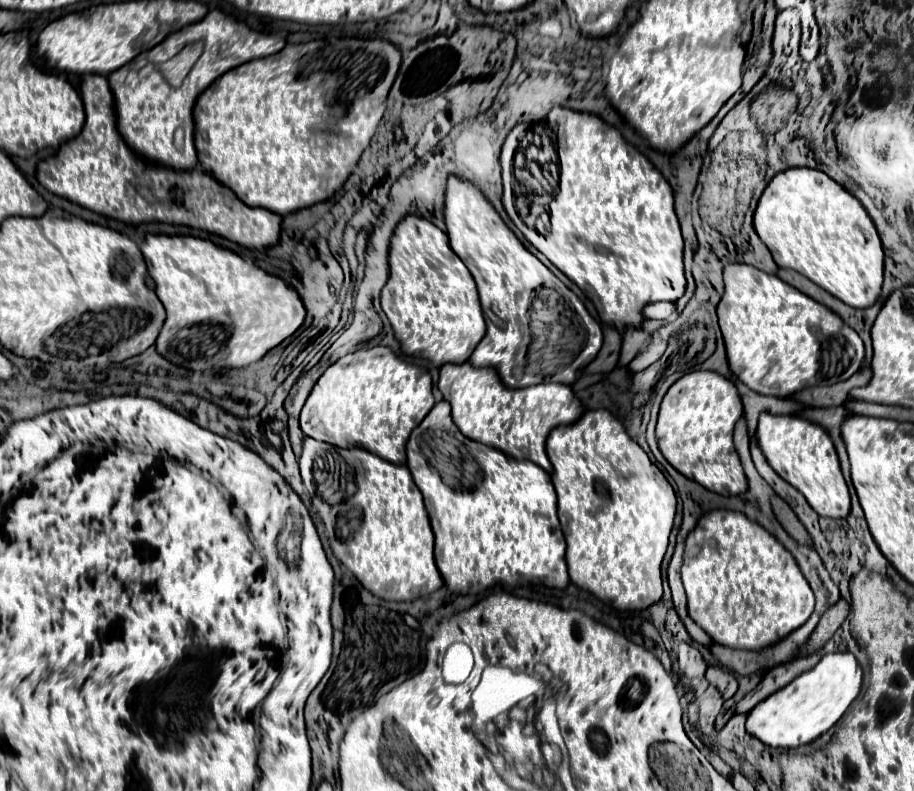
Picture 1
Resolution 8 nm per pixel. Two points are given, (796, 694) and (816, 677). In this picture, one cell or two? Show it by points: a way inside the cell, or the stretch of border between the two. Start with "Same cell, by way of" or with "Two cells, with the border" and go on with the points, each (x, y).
Same cell, by way of (809, 690)

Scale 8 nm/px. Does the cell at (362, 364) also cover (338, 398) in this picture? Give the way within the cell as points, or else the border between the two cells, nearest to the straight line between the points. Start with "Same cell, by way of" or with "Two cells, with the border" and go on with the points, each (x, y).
Same cell, by way of (356, 383)

